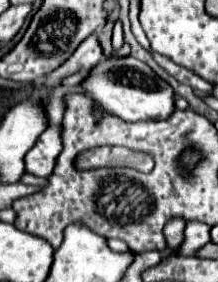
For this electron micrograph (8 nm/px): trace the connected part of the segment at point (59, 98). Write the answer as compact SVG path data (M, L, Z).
M57 86L51 91L49 102L47 103L47 112L49 112L49 125L60 125L63 120L65 111L65 96L73 94L73 92L81 92L81 86Z

